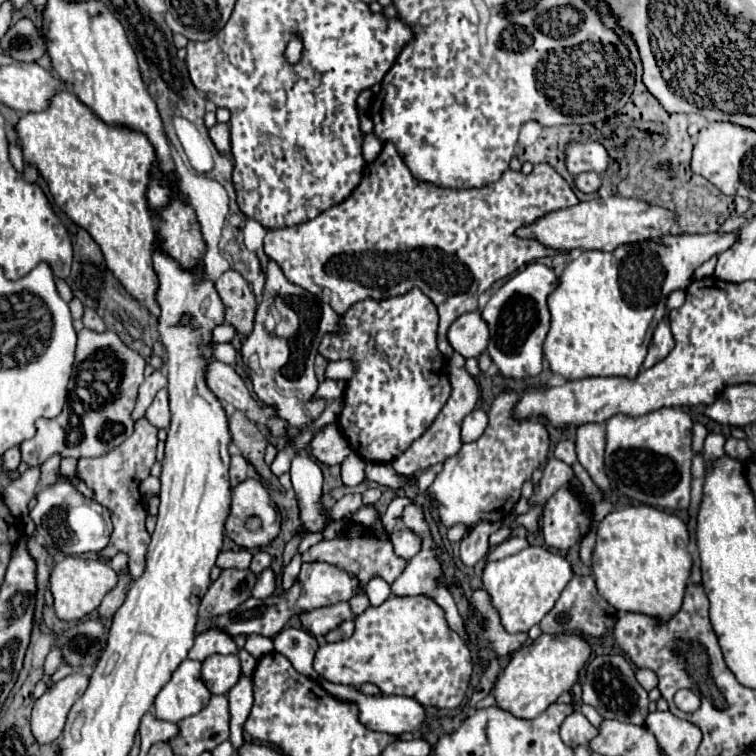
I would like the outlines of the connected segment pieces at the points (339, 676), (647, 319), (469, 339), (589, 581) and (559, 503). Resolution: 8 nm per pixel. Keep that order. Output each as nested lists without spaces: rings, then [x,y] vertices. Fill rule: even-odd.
[[[390,595],[382,605],[368,607],[356,617],[356,631],[350,639],[322,645],[314,669],[332,683],[350,687],[374,683],[384,695],[406,695],[424,707],[454,709],[468,693],[472,653],[460,635],[448,627],[444,609],[434,599]]]
[[[708,233],[708,235],[664,235],[660,237],[660,241],[652,241],[652,239],[646,239],[644,243],[626,243],[626,245],[618,245],[618,249],[610,251],[610,253],[604,253],[604,251],[584,251],[580,255],[576,255],[562,271],[562,275],[558,277],[558,287],[548,295],[548,309],[550,309],[550,331],[546,333],[546,339],[544,339],[544,357],[548,359],[550,363],[550,369],[552,373],[556,375],[562,375],[564,379],[584,379],[584,377],[628,377],[628,379],[634,379],[642,367],[642,361],[646,357],[646,349],[648,349],[648,343],[650,343],[650,337],[646,337],[650,325],[652,325],[652,319],[654,319],[654,311],[658,307],[658,303],[666,303],[668,295],[676,289],[682,289],[686,291],[686,287],[690,285],[690,277],[694,275],[694,271],[704,263],[708,261],[712,255],[718,255],[720,251],[728,249],[728,245],[732,245],[732,241],[736,241],[736,233]]]
[[[478,311],[464,313],[452,323],[452,329],[448,331],[448,341],[454,347],[456,353],[462,357],[480,357],[480,353],[486,351],[490,339],[488,323],[482,319]]]
[[[574,575],[556,605],[540,621],[540,629],[542,633],[578,633],[584,637],[602,637],[614,627],[614,623],[616,609],[600,597],[592,575]]]
[[[564,487],[556,491],[542,513],[542,535],[546,543],[554,549],[570,549],[590,529],[592,515],[588,513],[588,507],[574,495],[570,487]]]

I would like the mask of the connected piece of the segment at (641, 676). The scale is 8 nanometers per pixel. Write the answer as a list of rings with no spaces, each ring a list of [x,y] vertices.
[[[638,669],[636,671],[636,679],[640,681],[640,685],[646,689],[646,691],[652,691],[656,685],[658,685],[658,677],[654,671],[650,669]]]

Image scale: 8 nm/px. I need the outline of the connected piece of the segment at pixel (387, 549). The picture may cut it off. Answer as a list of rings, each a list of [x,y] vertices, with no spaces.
[[[350,523],[350,527],[346,531],[342,531],[342,535],[330,539],[330,541],[320,541],[316,545],[312,545],[304,555],[304,561],[328,561],[330,565],[336,565],[340,569],[344,569],[346,573],[352,573],[360,579],[360,585],[364,587],[374,575],[382,577],[386,583],[394,583],[396,577],[404,571],[406,561],[400,561],[400,557],[396,557],[392,553],[392,543],[390,539],[378,539],[376,535],[372,535],[370,529]]]

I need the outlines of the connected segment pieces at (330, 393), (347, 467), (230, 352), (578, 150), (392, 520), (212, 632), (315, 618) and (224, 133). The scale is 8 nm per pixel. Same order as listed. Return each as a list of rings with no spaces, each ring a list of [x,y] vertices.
[[[322,381],[316,389],[314,399],[326,399],[326,401],[334,401],[340,399],[344,395],[344,381]]]
[[[350,453],[342,463],[342,481],[344,485],[358,485],[364,481],[364,459],[360,459],[356,453]]]
[[[220,343],[220,345],[214,345],[214,355],[216,355],[218,361],[234,365],[234,361],[238,357],[238,351],[234,349],[232,343]]]
[[[598,141],[576,143],[572,145],[572,149],[568,149],[568,157],[566,157],[566,167],[572,175],[584,173],[584,171],[594,171],[600,175],[608,169],[608,163],[610,163],[610,157]]]
[[[396,497],[389,504],[387,511],[381,517],[381,522],[388,533],[391,533],[394,526],[399,522],[405,506],[414,502],[408,497]]]
[[[208,627],[206,631],[196,635],[196,643],[188,651],[188,657],[204,661],[206,657],[210,657],[214,653],[224,653],[224,655],[226,653],[238,653],[238,647],[234,643],[234,637],[228,635],[224,629]]]
[[[348,603],[324,607],[324,609],[314,609],[312,613],[304,613],[304,617],[300,617],[302,627],[316,637],[326,635],[328,631],[336,629],[346,619],[354,619],[352,609],[350,609]]]
[[[216,123],[212,129],[208,129],[208,135],[214,143],[214,147],[230,159],[230,125],[228,123]]]

